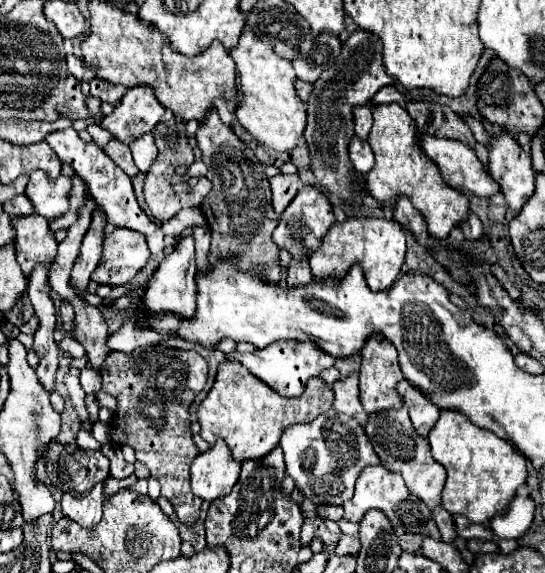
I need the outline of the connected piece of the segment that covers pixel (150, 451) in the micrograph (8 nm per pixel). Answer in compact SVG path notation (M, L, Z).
M146 346L132 354L110 352L100 376L102 390L112 394L118 402L112 422L108 422L110 442L116 446L132 446L138 462L142 462L150 470L150 476L160 482L160 494L174 504L178 520L186 526L194 526L200 516L202 500L188 488L190 464L200 454L192 442L190 406L206 384L206 360L196 350L158 354L158 346Z

